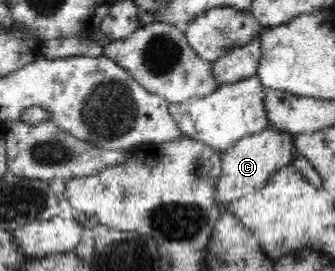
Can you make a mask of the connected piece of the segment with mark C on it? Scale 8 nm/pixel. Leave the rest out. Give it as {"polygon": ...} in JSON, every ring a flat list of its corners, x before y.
{"polygon":[[267,128,265,131,247,135,221,152,222,171,216,183,215,199,223,206,241,199,244,195,265,187,267,180,279,169,293,164,297,154,294,138,283,130]]}

